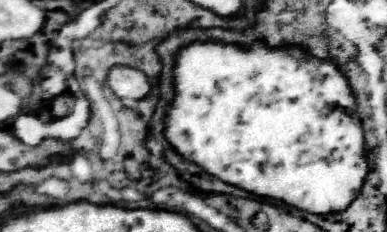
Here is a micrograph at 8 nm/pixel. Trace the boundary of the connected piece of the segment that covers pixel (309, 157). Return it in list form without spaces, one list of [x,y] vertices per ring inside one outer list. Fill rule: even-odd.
[[[194,40],[176,52],[172,76],[174,76],[174,98],[166,108],[164,136],[166,136],[168,144],[184,160],[198,164],[204,172],[216,176],[222,182],[238,186],[238,188],[252,192],[256,196],[282,200],[284,204],[290,204],[290,206],[304,210],[304,212],[310,212],[310,214],[338,214],[338,212],[346,210],[346,206],[350,206],[350,202],[358,196],[358,190],[362,188],[362,182],[366,180],[366,174],[368,174],[368,162],[366,162],[366,152],[364,152],[364,130],[362,130],[360,118],[354,114],[356,100],[354,100],[352,88],[348,84],[348,78],[340,72],[338,64],[334,60],[314,58],[296,46],[292,46],[288,50],[286,48],[270,48],[262,40],[256,40],[250,46],[224,44],[218,40],[206,40],[206,42]]]

